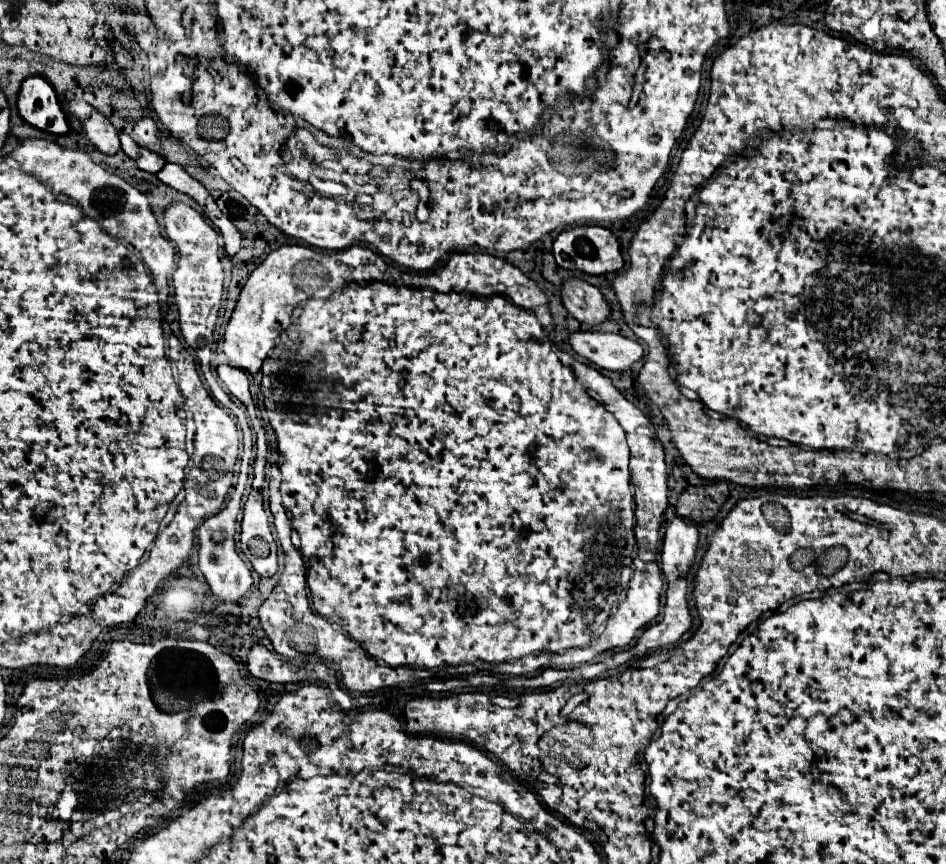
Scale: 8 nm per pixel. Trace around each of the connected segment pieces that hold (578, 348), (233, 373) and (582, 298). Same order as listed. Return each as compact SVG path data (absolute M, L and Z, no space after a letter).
M576 331L568 337L568 341L578 355L610 371L624 371L644 355L644 349L638 341L632 341L618 333Z
M220 365L218 377L224 381L226 387L232 387L232 395L240 395L240 399L244 399L244 395L250 395L248 377L244 371L230 367L230 365Z
M570 277L562 283L560 297L568 313L580 323L602 323L610 315L610 307L604 301L602 293L578 277Z

